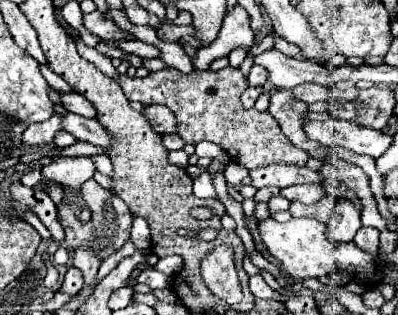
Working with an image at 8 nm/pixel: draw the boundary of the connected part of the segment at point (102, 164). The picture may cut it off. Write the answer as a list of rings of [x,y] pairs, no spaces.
[[[96,154],[96,156],[90,156],[92,160],[94,160],[94,164],[96,164],[96,170],[98,172],[102,172],[102,174],[110,174],[110,172],[114,172],[112,170],[112,162],[110,162],[110,158],[106,156],[106,154]]]

